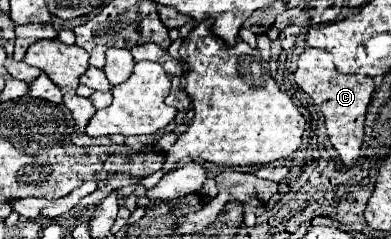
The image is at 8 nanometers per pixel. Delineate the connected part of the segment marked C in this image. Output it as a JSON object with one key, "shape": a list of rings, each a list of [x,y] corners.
{"shape":[[[306,48],[298,58],[298,70],[294,74],[296,84],[310,94],[310,98],[320,106],[328,130],[328,138],[338,152],[338,158],[344,166],[352,168],[358,160],[358,152],[364,136],[364,118],[366,108],[370,104],[370,96],[374,92],[374,80],[362,74],[340,74],[334,68],[332,56],[324,50]]]}

